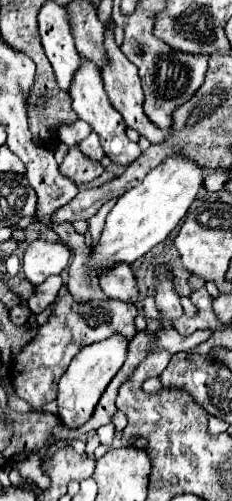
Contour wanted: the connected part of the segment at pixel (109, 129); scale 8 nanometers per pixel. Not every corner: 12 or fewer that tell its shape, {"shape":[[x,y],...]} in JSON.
{"shape":[[82,60],[70,94],[74,112],[100,136],[114,164],[140,158],[108,102],[100,70]]}

